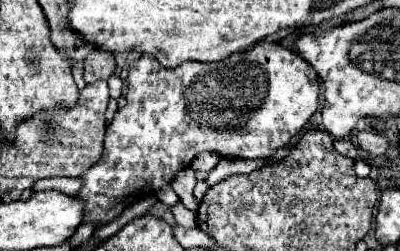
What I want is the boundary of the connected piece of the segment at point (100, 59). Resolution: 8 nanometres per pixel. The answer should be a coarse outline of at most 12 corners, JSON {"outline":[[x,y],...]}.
{"outline":[[93,49],[85,57],[85,81],[109,79],[115,59]]}

